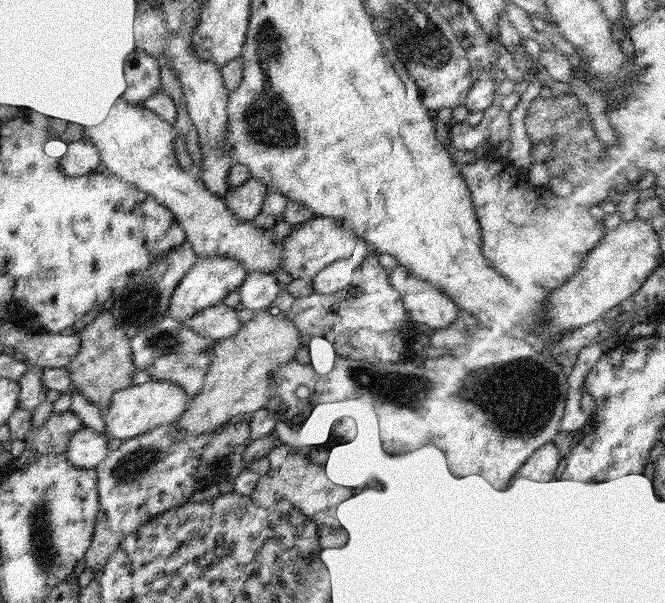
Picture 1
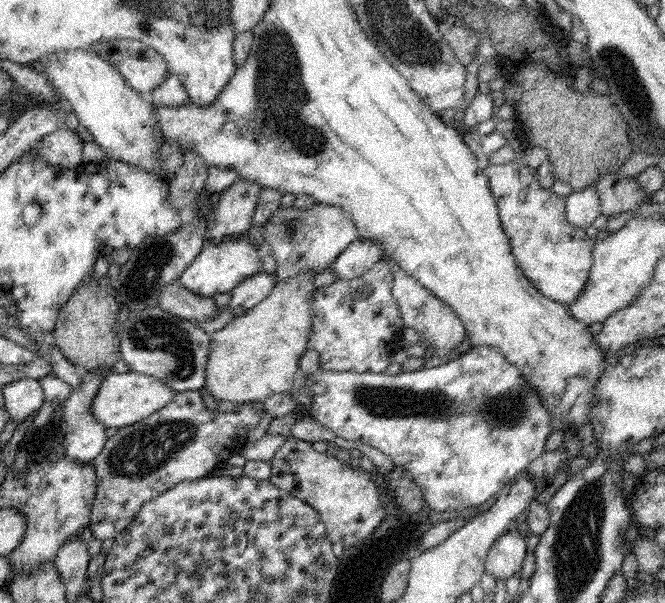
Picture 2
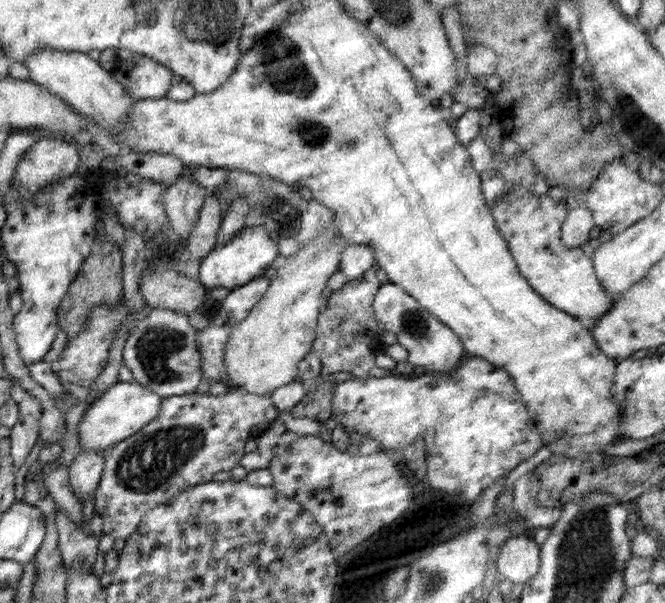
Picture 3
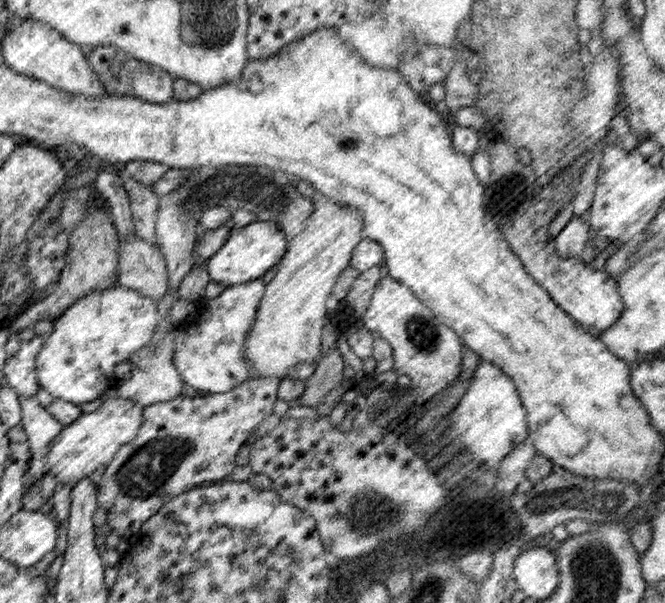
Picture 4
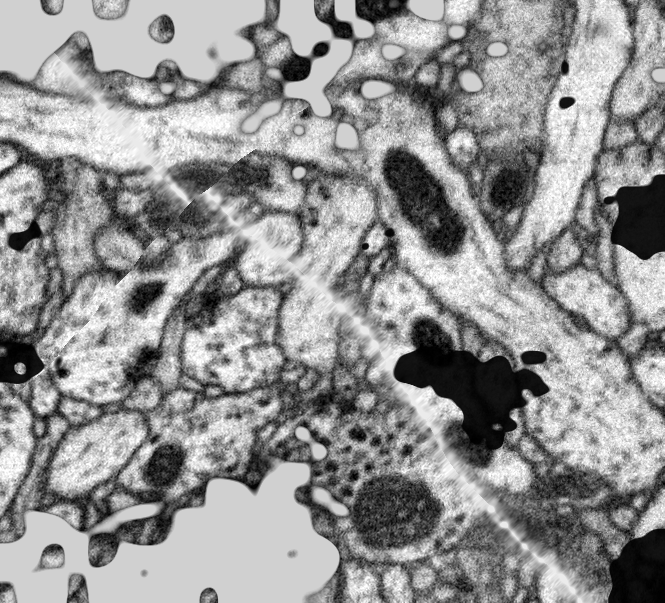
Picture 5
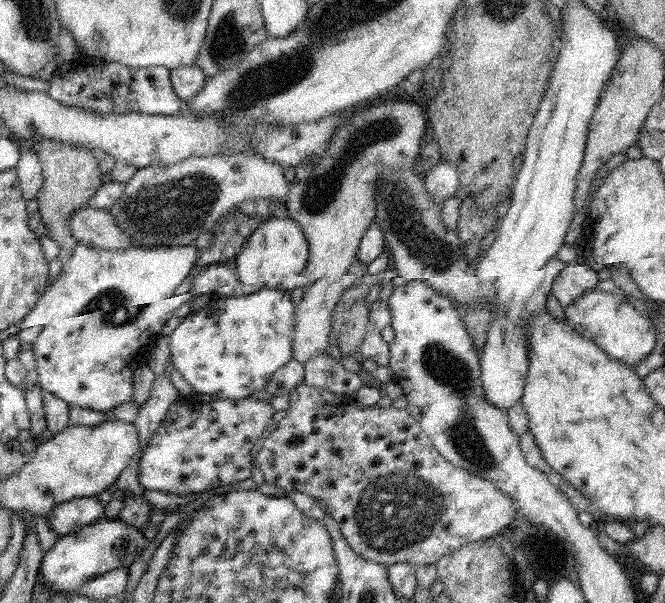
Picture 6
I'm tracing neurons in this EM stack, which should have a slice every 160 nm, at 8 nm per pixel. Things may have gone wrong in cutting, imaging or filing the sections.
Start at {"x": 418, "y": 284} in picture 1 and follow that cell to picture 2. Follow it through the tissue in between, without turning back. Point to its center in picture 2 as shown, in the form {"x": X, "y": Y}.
{"x": 434, "y": 319}

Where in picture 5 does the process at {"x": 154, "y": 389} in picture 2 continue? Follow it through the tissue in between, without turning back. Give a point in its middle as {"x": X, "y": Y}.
{"x": 92, "y": 453}

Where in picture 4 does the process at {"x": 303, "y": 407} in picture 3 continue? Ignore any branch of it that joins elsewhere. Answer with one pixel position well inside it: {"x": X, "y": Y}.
{"x": 329, "y": 374}

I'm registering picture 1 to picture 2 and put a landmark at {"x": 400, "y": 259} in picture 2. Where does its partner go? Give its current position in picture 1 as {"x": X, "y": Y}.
{"x": 387, "y": 261}

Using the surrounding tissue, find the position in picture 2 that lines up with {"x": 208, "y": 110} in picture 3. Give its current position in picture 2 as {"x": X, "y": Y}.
{"x": 204, "y": 113}

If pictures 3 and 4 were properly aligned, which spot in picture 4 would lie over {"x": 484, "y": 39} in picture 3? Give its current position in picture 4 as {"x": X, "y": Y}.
{"x": 485, "y": 37}

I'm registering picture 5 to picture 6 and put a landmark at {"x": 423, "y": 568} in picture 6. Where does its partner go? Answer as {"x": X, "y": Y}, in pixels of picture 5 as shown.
{"x": 424, "y": 565}

